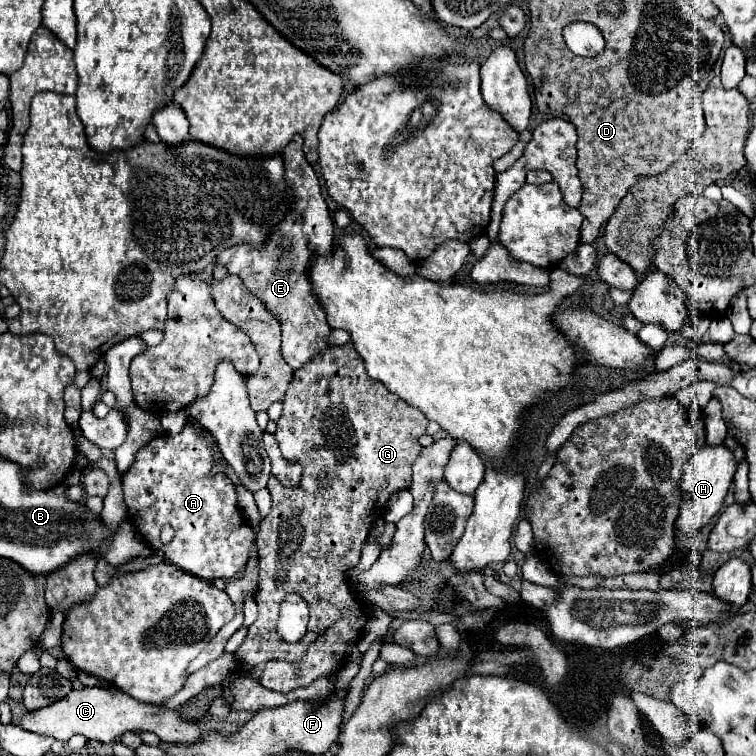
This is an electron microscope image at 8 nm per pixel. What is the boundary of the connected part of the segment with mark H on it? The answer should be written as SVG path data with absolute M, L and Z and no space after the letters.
M705 445L697 455L689 459L689 463L683 467L683 481L681 481L681 513L677 519L677 529L685 537L695 537L695 533L705 527L711 517L715 517L725 501L725 495L729 491L729 485L733 481L737 463L733 459L733 453L723 445Z

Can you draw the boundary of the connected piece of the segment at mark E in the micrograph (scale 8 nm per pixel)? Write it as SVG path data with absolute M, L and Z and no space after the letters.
M295 135L291 143L283 149L283 165L287 177L285 181L293 189L295 201L289 205L277 229L271 231L263 247L255 247L251 243L237 243L225 249L217 261L223 263L231 275L237 275L247 291L263 301L267 311L281 323L281 355L293 369L299 369L307 363L307 359L313 359L317 353L329 347L327 337L331 333L331 327L327 323L323 307L319 305L317 295L313 293L307 273L311 261L317 255L331 253L335 225L321 195L319 177L305 159L301 135Z

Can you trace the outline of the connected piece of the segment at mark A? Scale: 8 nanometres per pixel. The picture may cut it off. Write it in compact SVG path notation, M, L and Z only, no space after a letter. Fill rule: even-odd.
M189 423L179 435L157 435L149 445L145 445L137 455L133 465L123 475L123 493L125 493L125 505L127 505L127 517L129 521L139 529L143 539L153 547L165 551L165 557L181 567L183 571L205 579L233 579L237 571L241 571L247 565L249 549L253 547L253 529L247 527L239 507L237 507L237 495L235 487L229 477L223 473L213 473L211 467L215 465L215 447L211 437L201 437ZM163 525L171 525L175 529L175 537L171 543L163 545L159 535Z

